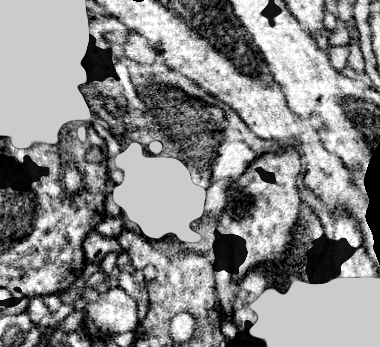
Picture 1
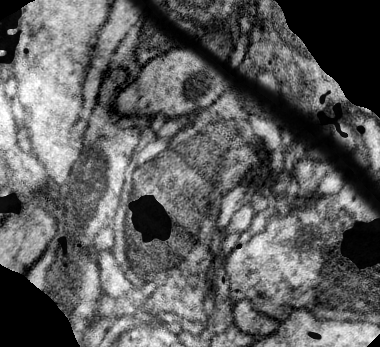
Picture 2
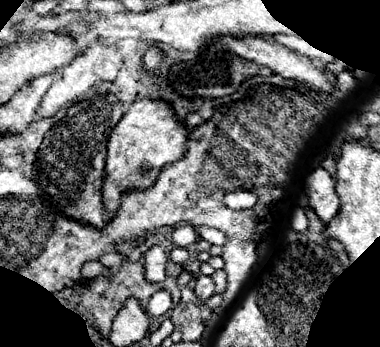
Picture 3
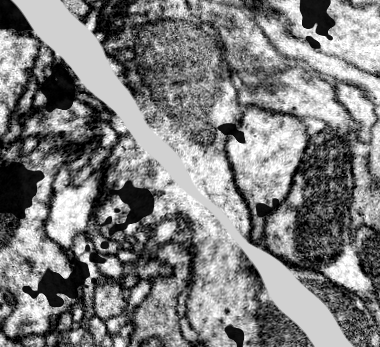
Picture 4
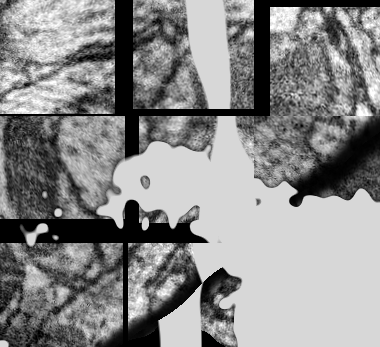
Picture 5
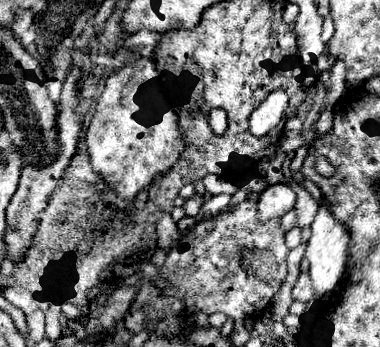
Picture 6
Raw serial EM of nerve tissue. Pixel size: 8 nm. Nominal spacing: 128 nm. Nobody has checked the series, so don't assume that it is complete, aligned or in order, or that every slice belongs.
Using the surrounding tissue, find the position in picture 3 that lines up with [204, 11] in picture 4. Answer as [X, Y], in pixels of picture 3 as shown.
[296, 70]

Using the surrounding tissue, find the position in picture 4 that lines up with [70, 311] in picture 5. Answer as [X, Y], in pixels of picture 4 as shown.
[309, 276]

